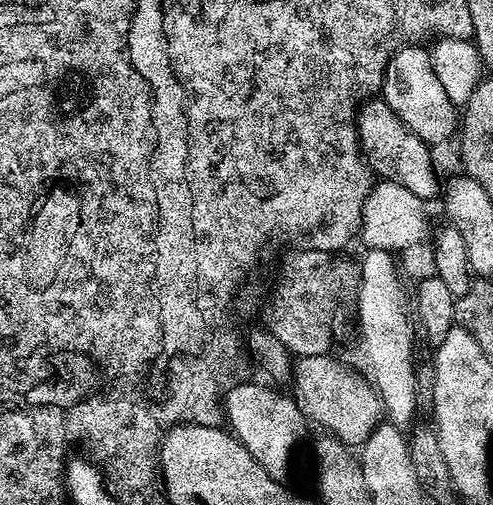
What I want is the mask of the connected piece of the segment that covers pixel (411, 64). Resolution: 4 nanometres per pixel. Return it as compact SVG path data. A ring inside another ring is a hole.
M401 46L391 54L383 73L380 93L383 101L406 125L410 132L427 144L434 145L442 137L442 131L450 131L458 123L458 111L443 84L436 78L431 67L430 52L427 48Z

